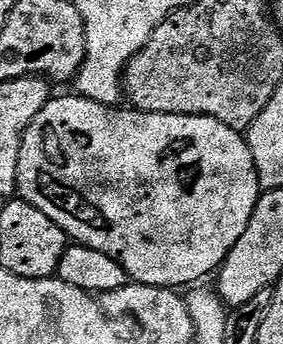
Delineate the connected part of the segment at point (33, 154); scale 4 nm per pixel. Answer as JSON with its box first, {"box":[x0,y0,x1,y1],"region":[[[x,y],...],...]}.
{"box":[17,96,261,288],"region":[[[70,96],[71,98],[52,97],[51,101],[45,104],[45,108],[41,108],[41,112],[37,112],[37,116],[29,124],[29,128],[23,137],[21,144],[21,152],[17,160],[17,194],[22,201],[33,204],[33,208],[37,208],[41,212],[45,212],[45,216],[49,216],[49,220],[53,220],[56,224],[67,233],[68,239],[72,243],[88,246],[89,248],[97,248],[97,252],[105,252],[105,256],[113,256],[113,260],[117,260],[117,264],[121,264],[121,268],[125,268],[128,279],[131,282],[140,282],[146,286],[166,286],[168,288],[191,288],[196,284],[207,280],[207,277],[214,275],[222,266],[224,260],[229,256],[229,252],[233,248],[233,244],[237,244],[237,240],[241,240],[241,235],[245,233],[245,228],[249,228],[249,220],[253,216],[253,208],[257,208],[257,200],[261,193],[259,177],[257,176],[257,168],[253,160],[253,152],[249,152],[249,144],[246,137],[240,131],[229,128],[225,124],[221,124],[221,120],[213,120],[209,116],[189,116],[188,114],[150,114],[144,110],[134,108],[120,108],[119,106],[106,106],[105,104],[97,104],[88,98],[80,98],[78,96]]]}

